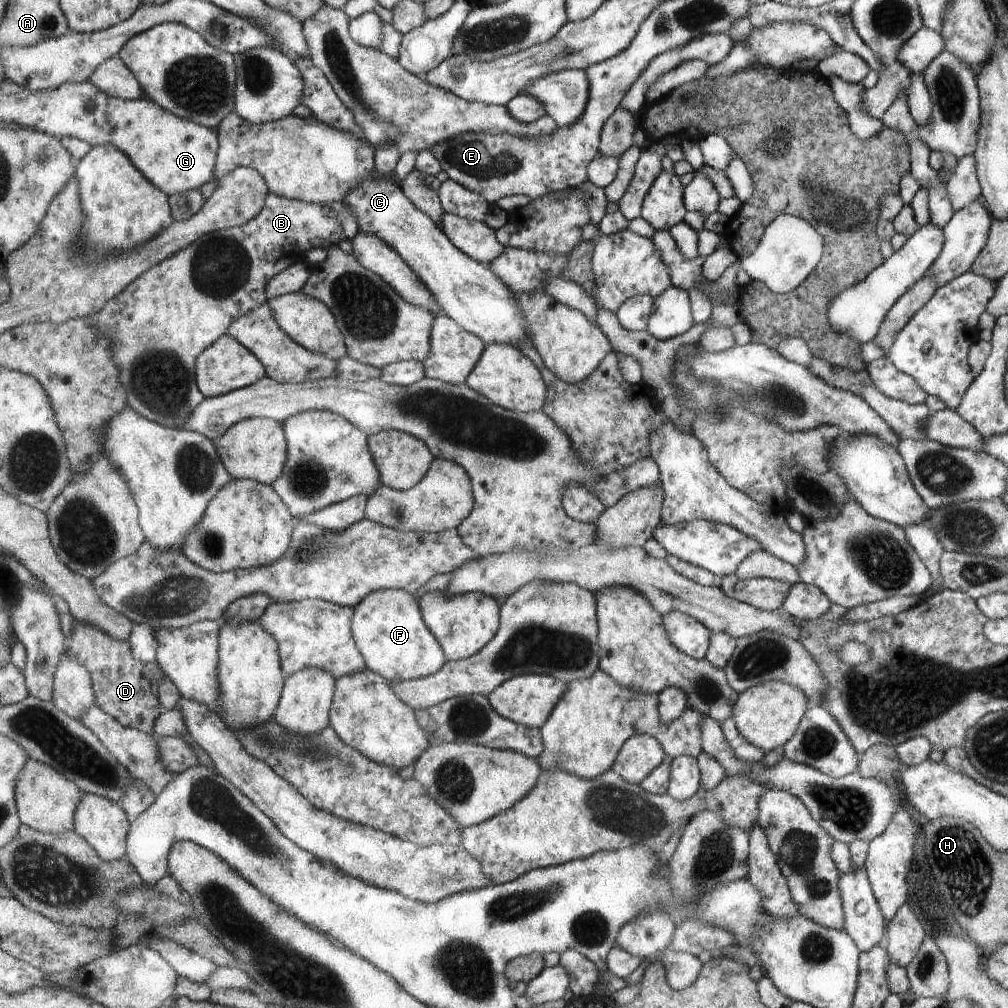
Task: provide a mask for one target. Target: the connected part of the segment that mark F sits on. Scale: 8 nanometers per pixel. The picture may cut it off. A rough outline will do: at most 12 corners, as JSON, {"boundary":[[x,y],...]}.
{"boundary":[[405,590],[355,607],[352,630],[368,669],[389,682],[448,663]]}

